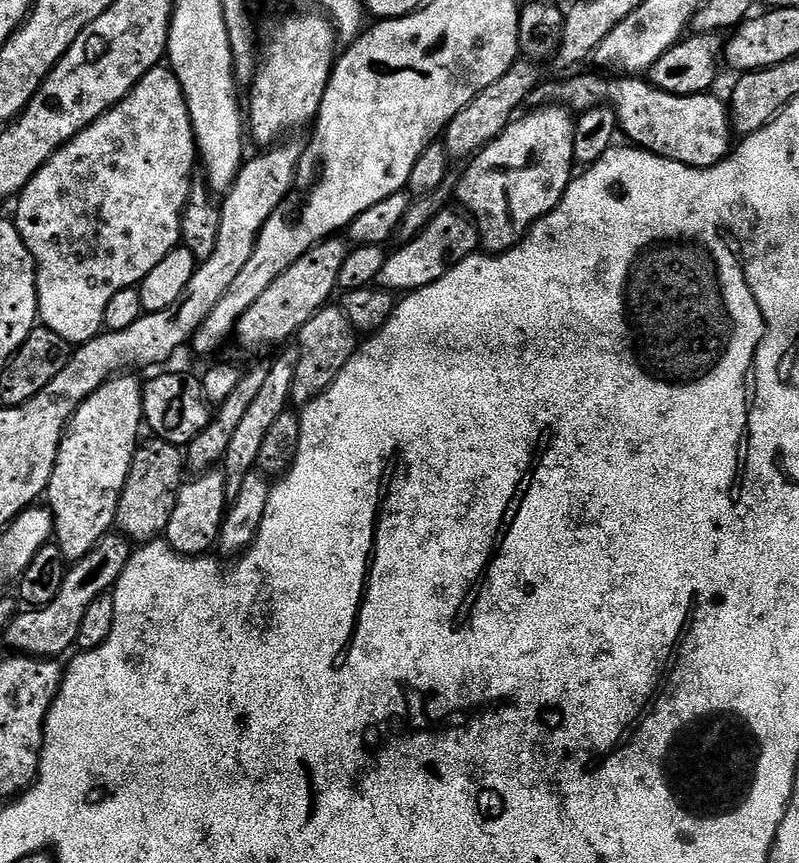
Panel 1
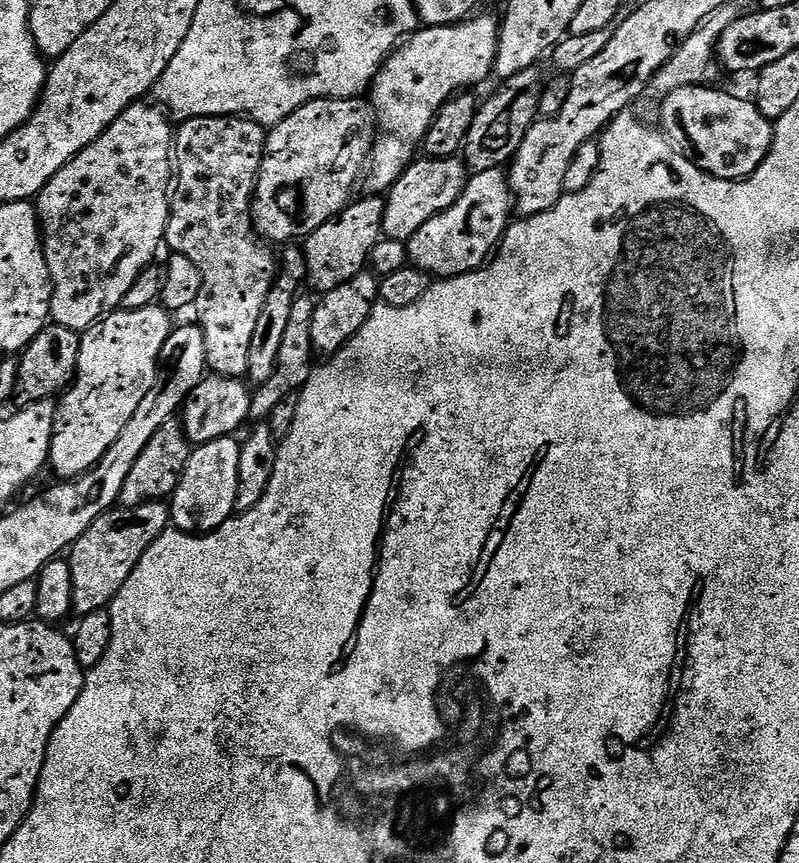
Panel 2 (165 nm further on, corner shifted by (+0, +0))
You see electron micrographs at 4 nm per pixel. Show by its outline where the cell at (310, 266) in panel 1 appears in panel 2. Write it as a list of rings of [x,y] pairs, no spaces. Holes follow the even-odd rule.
[[[365,195],[365,200],[353,199],[347,208],[334,218],[322,222],[318,230],[314,230],[306,240],[308,257],[307,287],[313,293],[323,294],[334,290],[334,286],[342,286],[342,282],[350,282],[360,272],[369,267],[374,246],[384,236],[385,201],[379,195]]]

